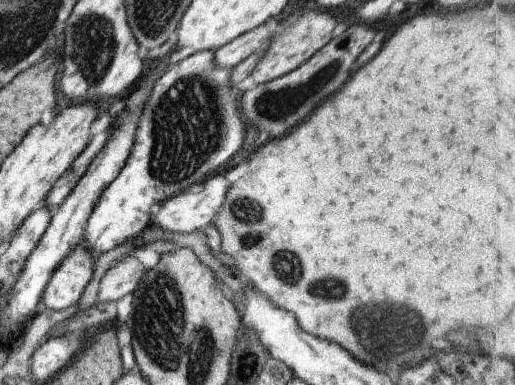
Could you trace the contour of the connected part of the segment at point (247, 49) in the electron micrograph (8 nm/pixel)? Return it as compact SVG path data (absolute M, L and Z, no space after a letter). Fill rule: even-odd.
M263 22L261 26L239 35L217 48L213 62L219 68L232 68L259 50L263 44L268 43L273 35L274 33L268 31L265 22Z

